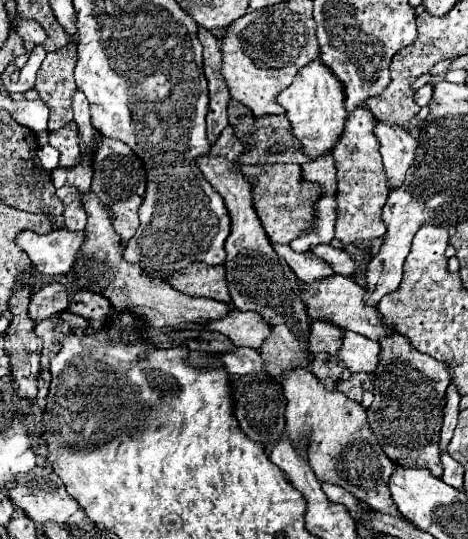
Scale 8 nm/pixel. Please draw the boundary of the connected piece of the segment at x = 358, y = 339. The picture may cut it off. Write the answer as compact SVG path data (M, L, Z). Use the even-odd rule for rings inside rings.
M344 331L342 333L342 347L336 353L336 359L342 361L350 371L364 371L374 373L378 365L380 345L360 333Z

